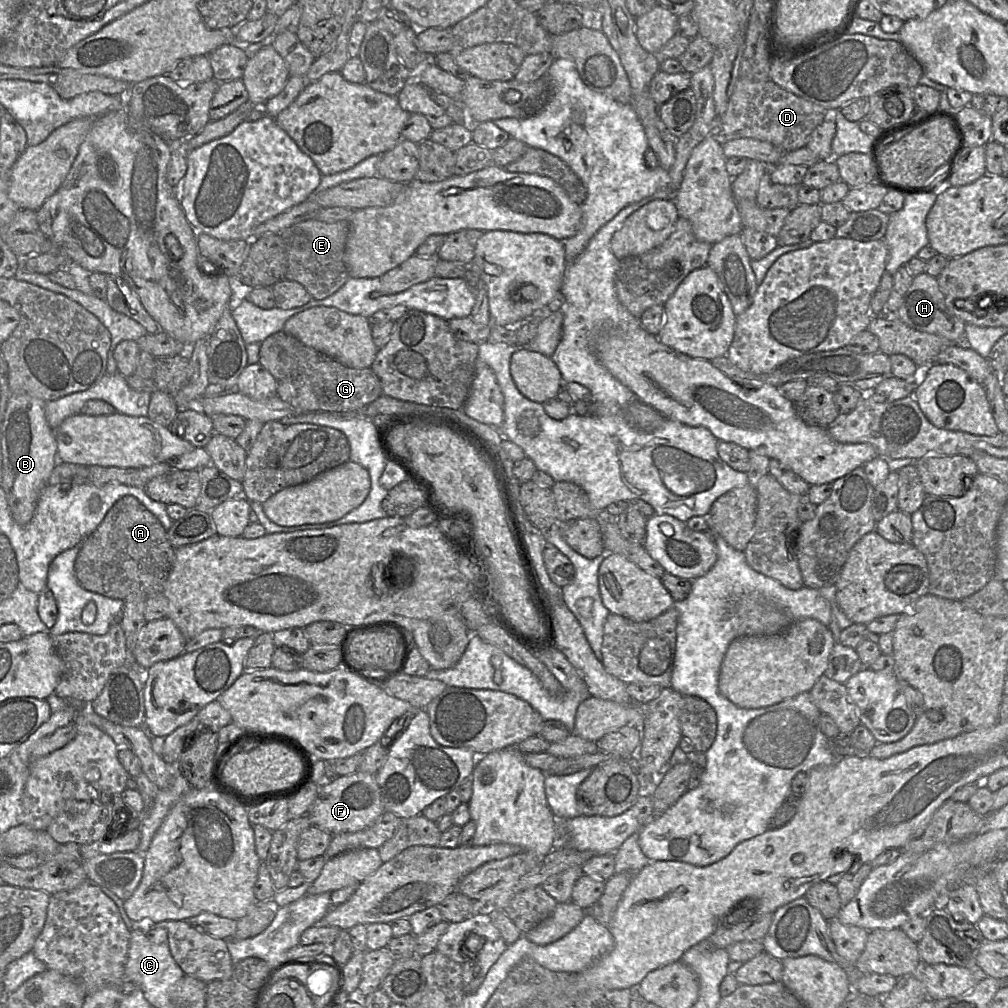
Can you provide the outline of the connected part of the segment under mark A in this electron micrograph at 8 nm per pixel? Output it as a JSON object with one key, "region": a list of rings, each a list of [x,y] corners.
{"region":[[[124,496],[79,546],[74,564],[78,584],[112,599],[147,599],[162,592],[175,559],[175,548],[159,519],[134,496]]]}

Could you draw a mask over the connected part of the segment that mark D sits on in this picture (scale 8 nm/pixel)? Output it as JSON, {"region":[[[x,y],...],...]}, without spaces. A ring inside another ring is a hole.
{"region":[[[739,77],[727,110],[714,120],[709,136],[722,145],[734,139],[754,138],[792,151],[805,147],[813,130],[832,112],[781,88],[771,80],[753,81]]]}

